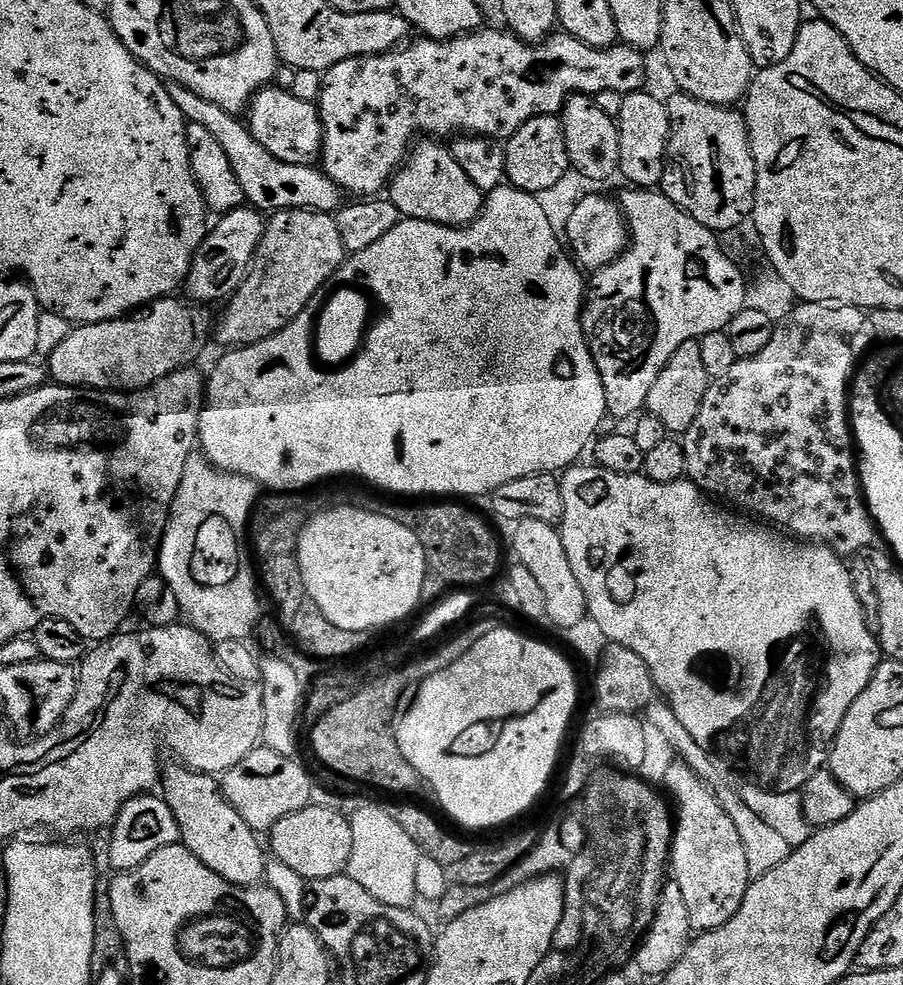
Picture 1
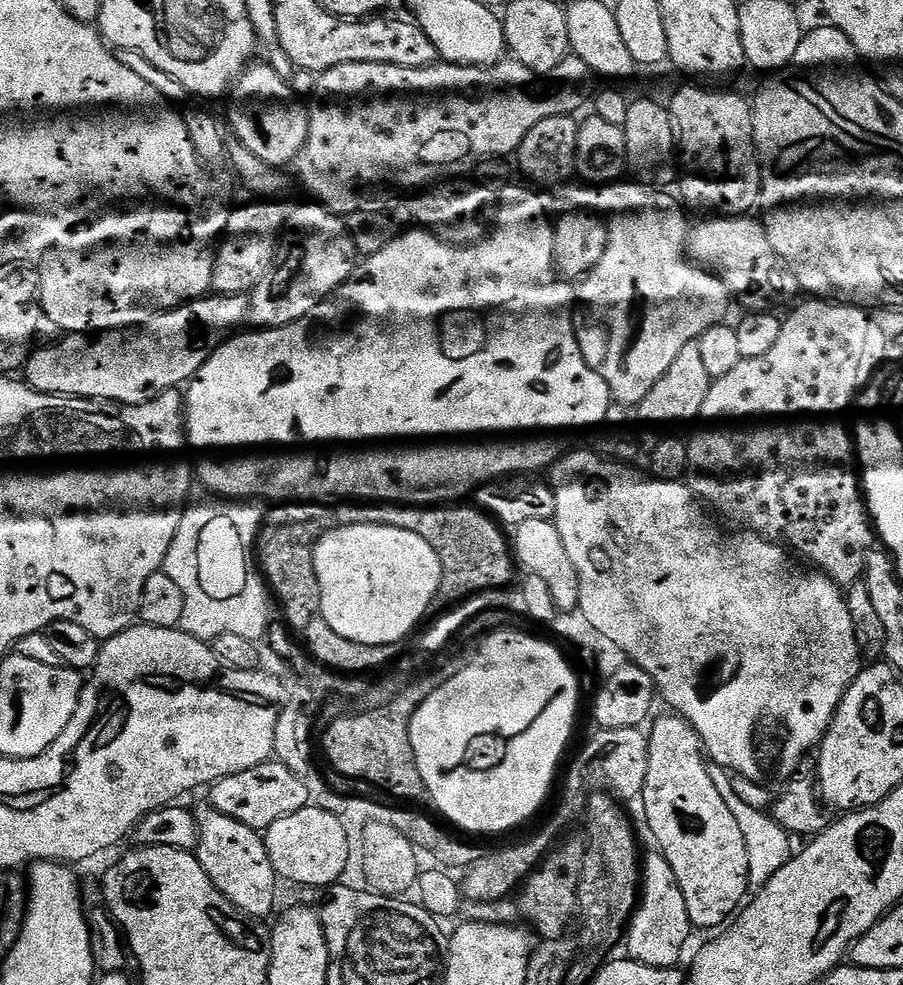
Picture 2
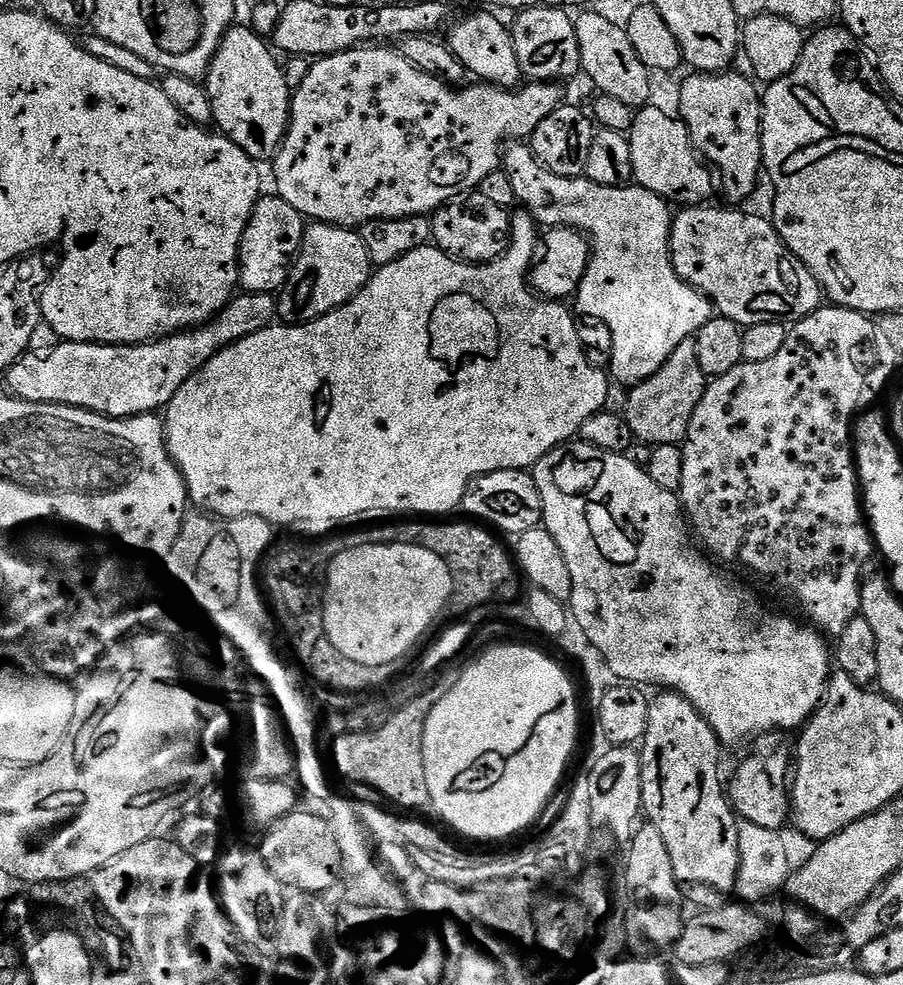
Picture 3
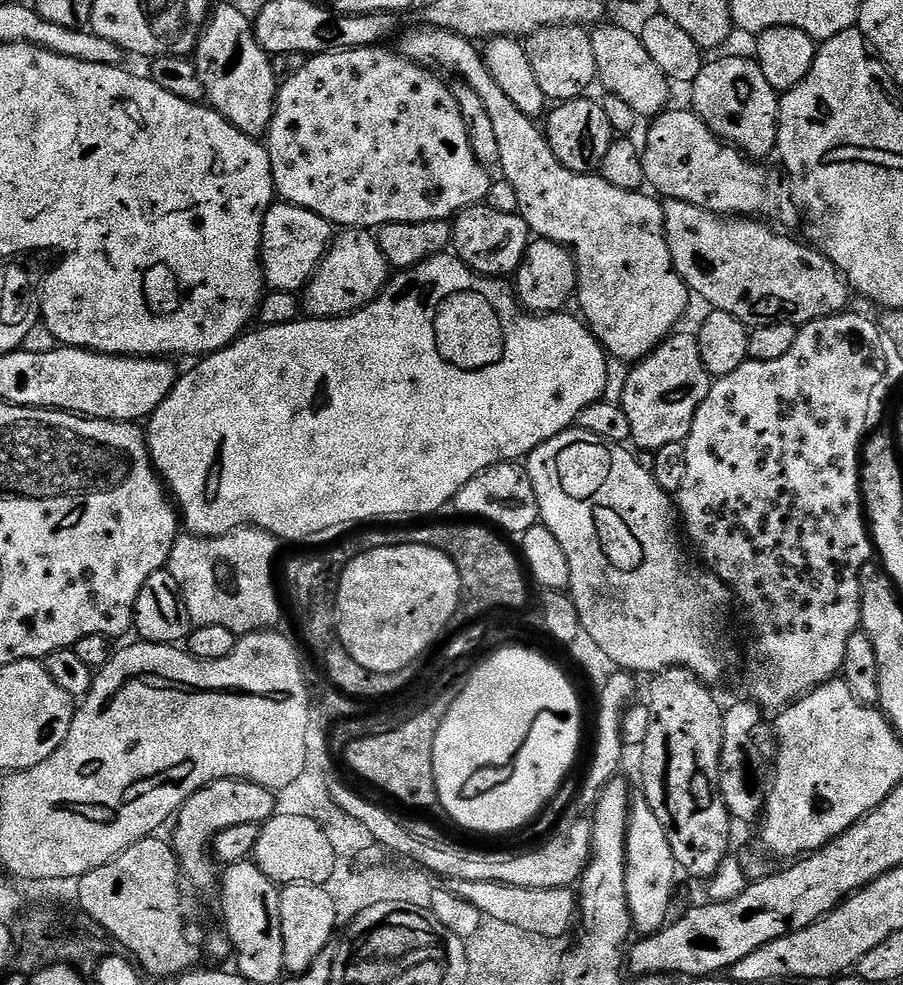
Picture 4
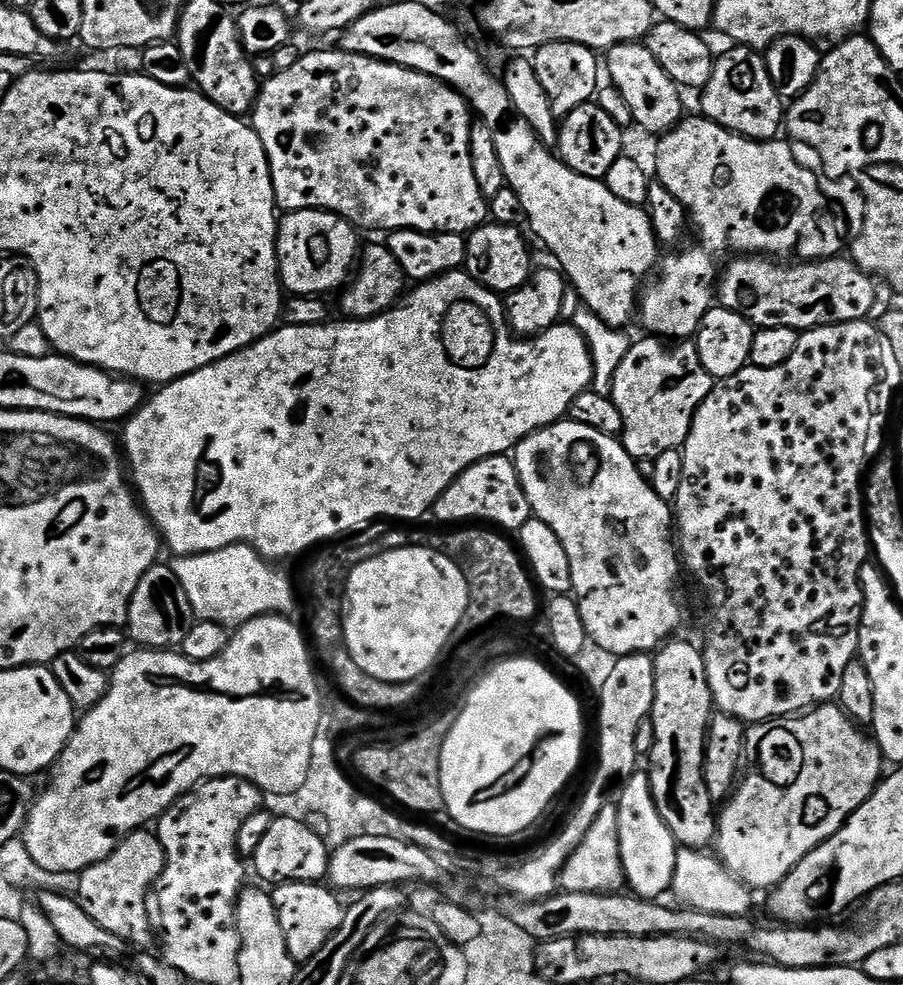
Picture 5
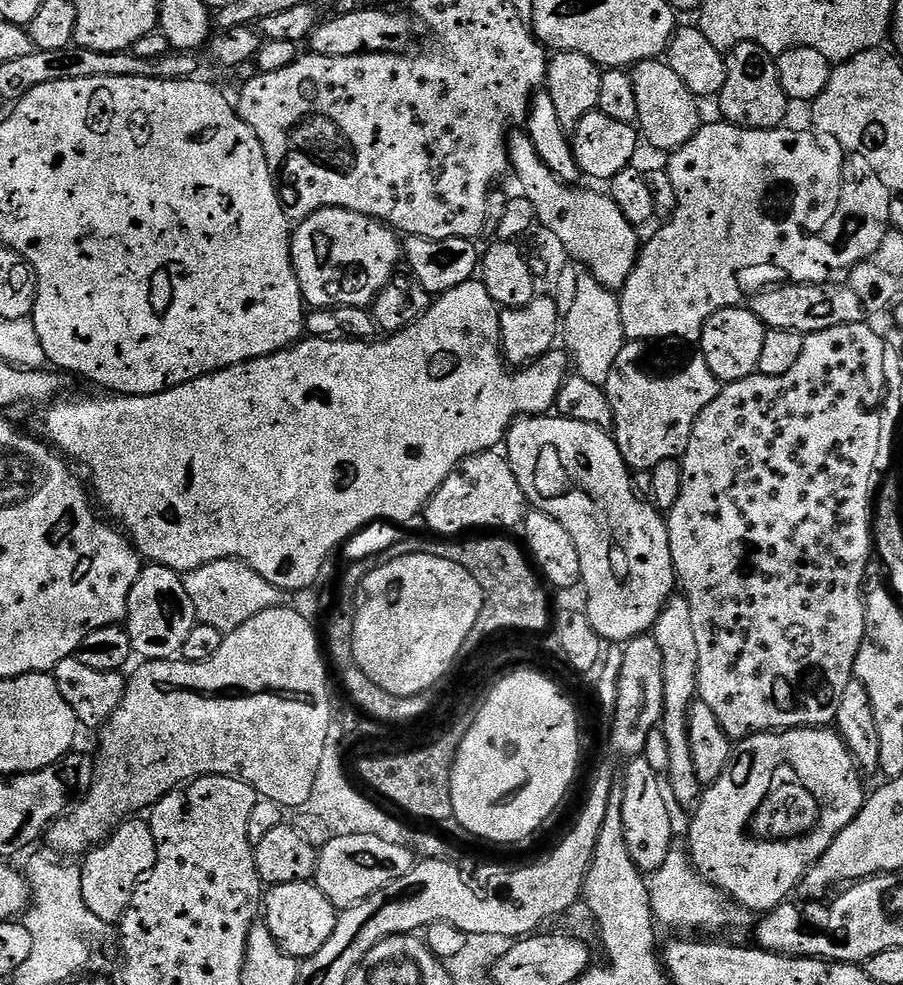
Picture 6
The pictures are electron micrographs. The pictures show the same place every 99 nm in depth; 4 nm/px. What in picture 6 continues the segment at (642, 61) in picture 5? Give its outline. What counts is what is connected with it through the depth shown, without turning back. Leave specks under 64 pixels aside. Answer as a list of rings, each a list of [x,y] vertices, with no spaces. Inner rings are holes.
[[[663,59],[644,60],[631,69],[630,75],[634,82],[638,97],[639,131],[663,154],[671,154],[681,148],[700,129],[702,117],[697,97],[674,74],[674,70]],[[644,131],[644,132],[643,132]]]

